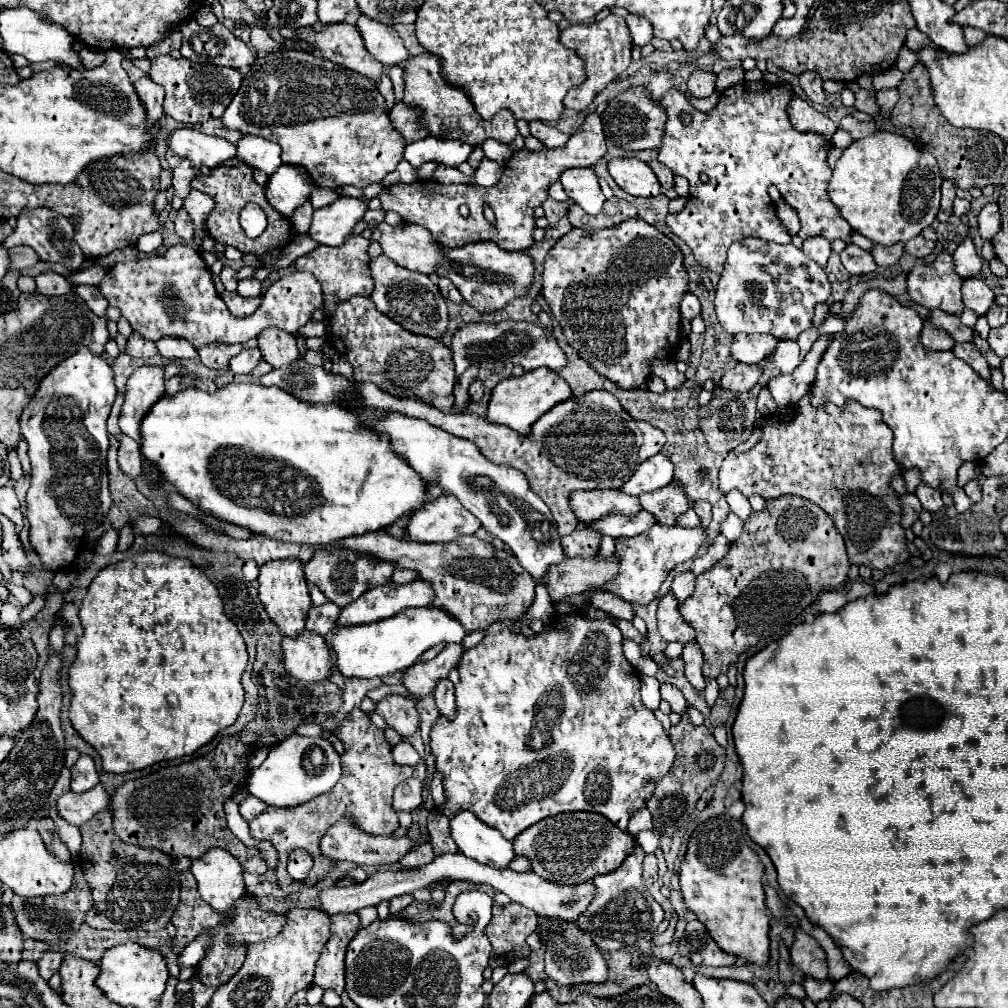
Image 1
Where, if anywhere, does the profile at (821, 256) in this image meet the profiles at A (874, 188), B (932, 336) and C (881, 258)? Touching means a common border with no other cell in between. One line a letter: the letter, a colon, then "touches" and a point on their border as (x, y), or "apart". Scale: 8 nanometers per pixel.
A: apart
B: apart
C: apart

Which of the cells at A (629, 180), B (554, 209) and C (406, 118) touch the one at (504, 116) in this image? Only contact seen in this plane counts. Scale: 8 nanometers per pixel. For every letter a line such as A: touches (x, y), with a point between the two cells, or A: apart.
A: apart
B: apart
C: touches (418, 117)

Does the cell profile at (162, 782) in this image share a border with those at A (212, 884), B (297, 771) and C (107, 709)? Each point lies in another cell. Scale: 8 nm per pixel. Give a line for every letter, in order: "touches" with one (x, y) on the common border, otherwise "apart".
A: touches (222, 849)
B: touches (248, 777)
C: touches (170, 760)

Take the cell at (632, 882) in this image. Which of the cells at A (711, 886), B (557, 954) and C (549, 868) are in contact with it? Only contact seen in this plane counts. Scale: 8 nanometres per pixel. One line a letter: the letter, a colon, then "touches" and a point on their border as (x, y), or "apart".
A: apart
B: touches (590, 936)
C: touches (619, 866)

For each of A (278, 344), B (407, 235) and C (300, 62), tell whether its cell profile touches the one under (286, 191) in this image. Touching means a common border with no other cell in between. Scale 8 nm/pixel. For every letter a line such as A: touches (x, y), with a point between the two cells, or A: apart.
A: apart
B: apart
C: touches (303, 169)

